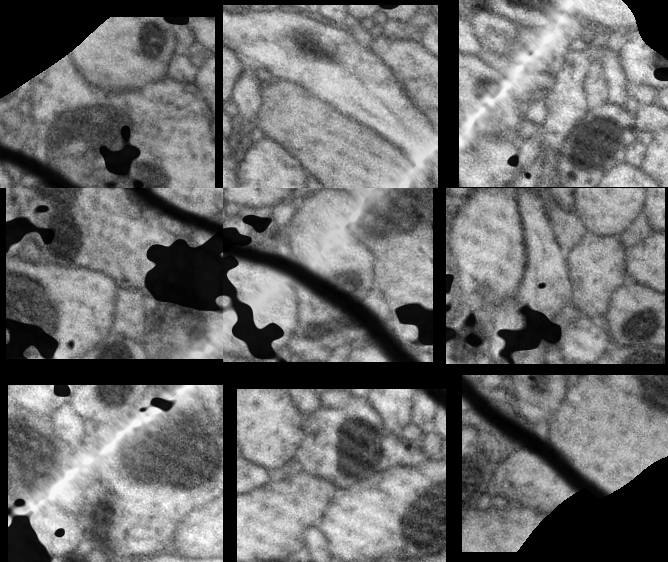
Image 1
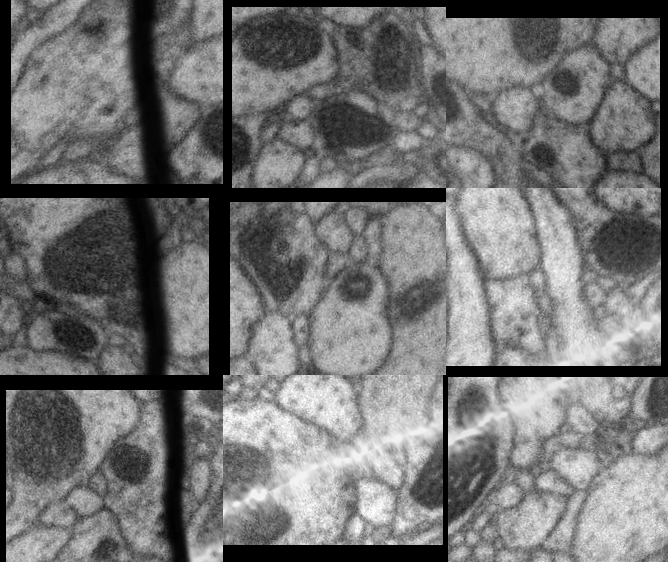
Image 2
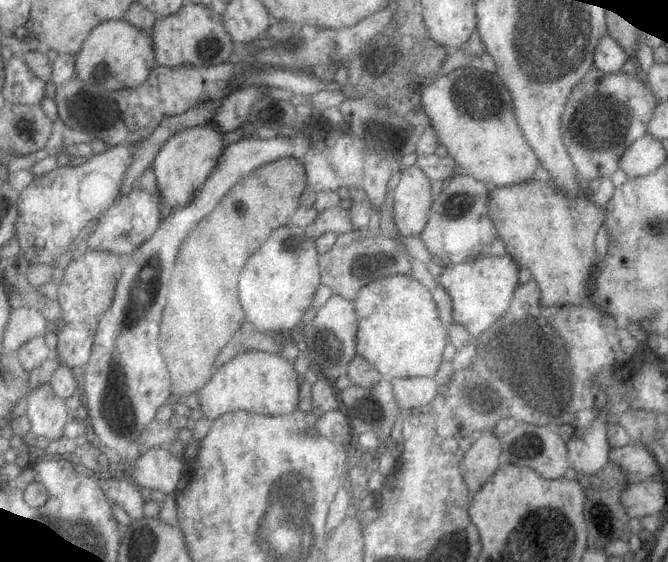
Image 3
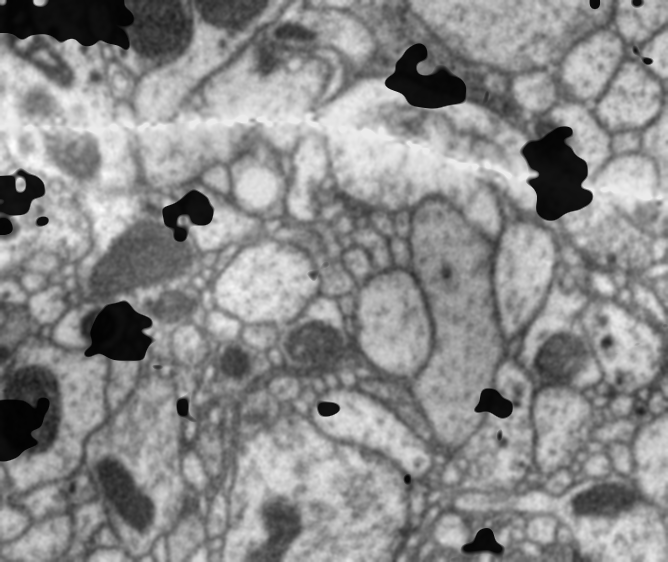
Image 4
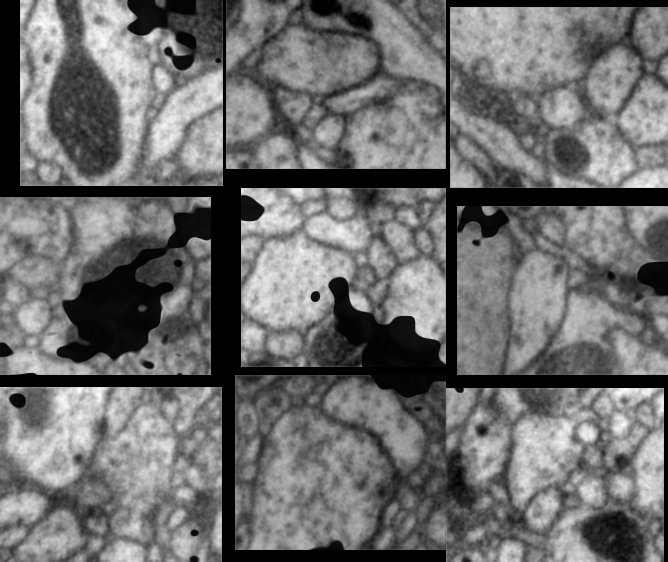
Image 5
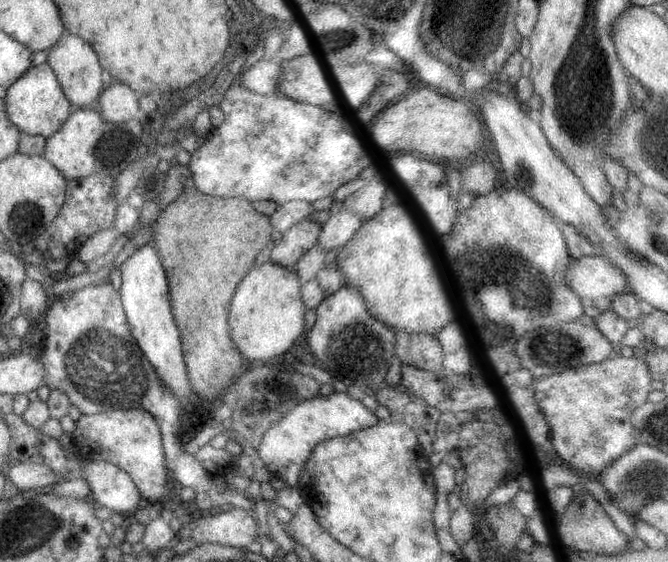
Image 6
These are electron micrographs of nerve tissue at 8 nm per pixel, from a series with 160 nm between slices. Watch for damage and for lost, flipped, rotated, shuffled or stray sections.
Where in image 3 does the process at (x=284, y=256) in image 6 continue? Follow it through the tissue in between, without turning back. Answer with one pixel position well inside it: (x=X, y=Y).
(x=334, y=219)

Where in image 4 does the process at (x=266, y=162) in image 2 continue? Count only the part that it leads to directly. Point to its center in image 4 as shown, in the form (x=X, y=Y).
(x=311, y=163)

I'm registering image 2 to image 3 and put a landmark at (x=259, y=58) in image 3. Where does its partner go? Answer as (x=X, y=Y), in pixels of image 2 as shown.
(x=491, y=140)

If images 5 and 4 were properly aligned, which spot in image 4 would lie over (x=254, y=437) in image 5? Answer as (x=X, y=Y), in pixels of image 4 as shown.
(x=238, y=459)

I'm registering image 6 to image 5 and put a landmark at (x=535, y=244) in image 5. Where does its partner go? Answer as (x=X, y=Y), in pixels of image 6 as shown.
(x=156, y=221)

